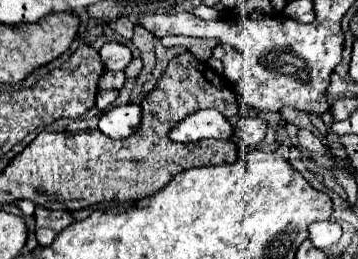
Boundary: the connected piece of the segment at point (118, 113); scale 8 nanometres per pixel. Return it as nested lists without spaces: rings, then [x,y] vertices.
[[[119,105],[109,109],[99,119],[99,129],[111,139],[125,139],[129,137],[141,121],[141,107],[139,105]]]

